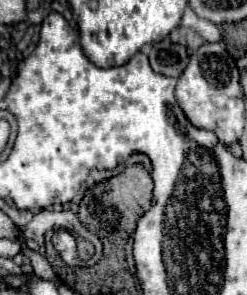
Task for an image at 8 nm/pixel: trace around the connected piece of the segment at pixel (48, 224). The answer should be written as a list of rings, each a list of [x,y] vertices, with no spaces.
[[[39,211],[39,213],[29,221],[29,225],[27,225],[27,229],[21,233],[21,237],[23,237],[23,239],[33,239],[33,241],[37,241],[39,245],[43,245],[43,243],[45,243],[45,233],[47,233],[49,229],[65,229],[65,231],[71,231],[71,233],[75,233],[75,235],[85,237],[87,241],[91,241],[91,243],[95,245],[95,255],[93,255],[87,263],[83,263],[83,265],[95,265],[95,263],[101,259],[101,241],[99,241],[99,237],[93,235],[93,233],[89,233],[89,231],[81,225],[79,217],[77,217],[73,211]]]

